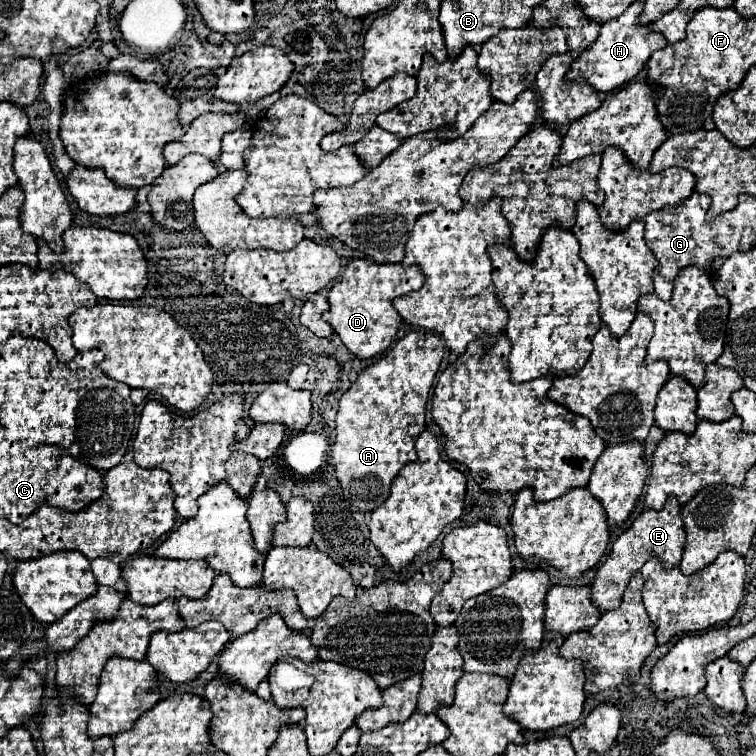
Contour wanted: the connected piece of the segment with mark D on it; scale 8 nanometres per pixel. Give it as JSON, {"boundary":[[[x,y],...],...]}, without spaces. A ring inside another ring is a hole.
{"boundary":[[[352,260],[344,270],[344,278],[338,280],[328,292],[330,310],[324,312],[324,320],[334,328],[342,344],[356,358],[374,358],[390,348],[398,334],[398,326],[402,324],[402,318],[392,306],[394,298],[414,292],[422,288],[422,284],[424,276],[418,272],[418,268],[406,268],[402,264],[374,264],[372,260]]]}

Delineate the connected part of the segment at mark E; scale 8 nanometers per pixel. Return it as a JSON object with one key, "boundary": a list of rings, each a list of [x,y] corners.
{"boundary":[[[670,496],[666,500],[666,504],[660,512],[656,512],[656,510],[642,512],[632,522],[632,526],[620,534],[620,538],[612,546],[610,556],[596,572],[596,578],[592,582],[592,602],[596,604],[596,608],[602,612],[616,610],[622,602],[622,594],[624,594],[632,574],[636,574],[644,566],[646,560],[658,558],[664,568],[676,568],[680,564],[682,552],[684,552],[684,540],[686,540],[686,536],[684,536],[684,524],[680,518],[680,504],[674,496]]]}

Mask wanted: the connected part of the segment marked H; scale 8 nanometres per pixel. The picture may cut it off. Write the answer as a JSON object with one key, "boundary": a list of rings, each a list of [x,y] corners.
{"boundary":[[[634,2],[628,6],[628,10],[622,16],[608,20],[600,28],[596,44],[590,50],[586,50],[572,64],[572,70],[568,72],[568,80],[586,82],[592,88],[596,88],[598,92],[612,92],[612,90],[628,84],[634,76],[638,76],[642,72],[642,68],[646,66],[650,54],[666,48],[666,44],[668,44],[660,32],[650,32],[648,26],[638,24],[640,12],[642,12],[642,2]]]}

